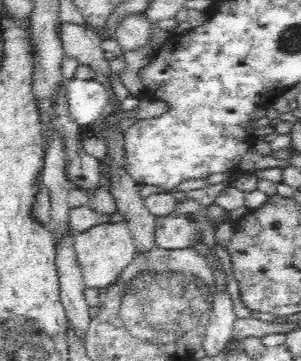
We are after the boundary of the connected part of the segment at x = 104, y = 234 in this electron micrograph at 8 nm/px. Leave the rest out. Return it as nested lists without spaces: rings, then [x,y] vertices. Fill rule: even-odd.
[[[124,222],[102,223],[88,229],[86,233],[74,235],[74,249],[76,261],[81,269],[81,275],[86,288],[102,290],[116,283],[116,279],[126,269],[126,266],[135,258],[134,238]]]

